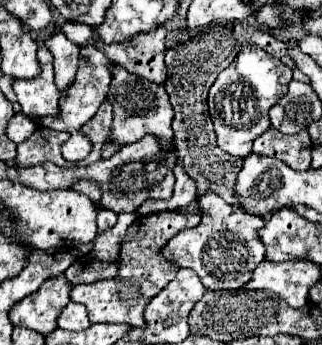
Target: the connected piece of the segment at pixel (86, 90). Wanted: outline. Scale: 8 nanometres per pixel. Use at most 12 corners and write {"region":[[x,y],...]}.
{"region":[[95,46],[79,56],[75,84],[59,100],[51,130],[81,130],[105,100],[109,60]]}

